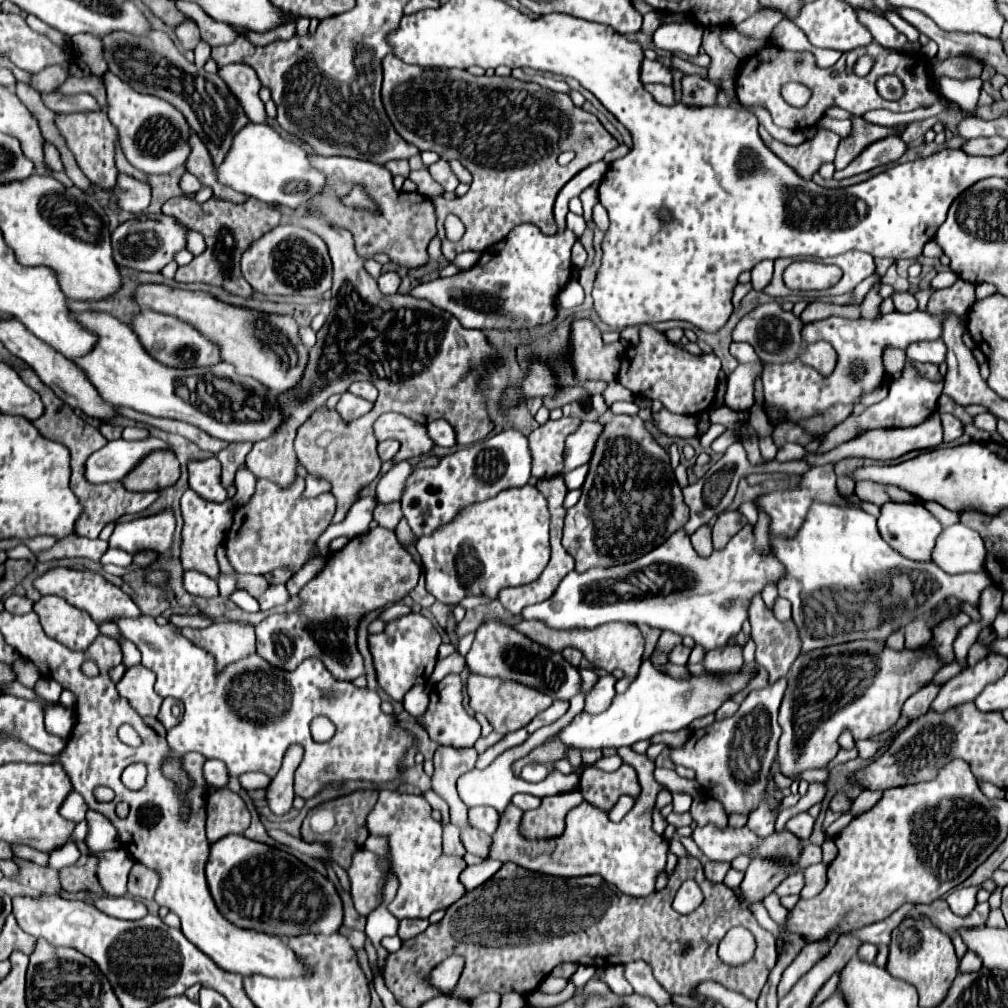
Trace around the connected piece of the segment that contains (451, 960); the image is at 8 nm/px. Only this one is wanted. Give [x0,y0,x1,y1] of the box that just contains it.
[431,955,464,993]

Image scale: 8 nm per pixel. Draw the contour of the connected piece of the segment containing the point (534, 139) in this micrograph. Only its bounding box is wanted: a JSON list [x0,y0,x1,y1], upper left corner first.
[383,55,619,263]

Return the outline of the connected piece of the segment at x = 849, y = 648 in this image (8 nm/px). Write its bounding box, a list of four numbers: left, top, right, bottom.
[779,641,945,781]

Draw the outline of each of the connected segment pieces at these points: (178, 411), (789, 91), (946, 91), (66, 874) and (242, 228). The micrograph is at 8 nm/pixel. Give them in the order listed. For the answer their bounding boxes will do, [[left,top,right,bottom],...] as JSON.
[[71,311,281,443],[781,83,811,105],[939,77,983,113],[59,857,103,895],[161,195,281,297]]

